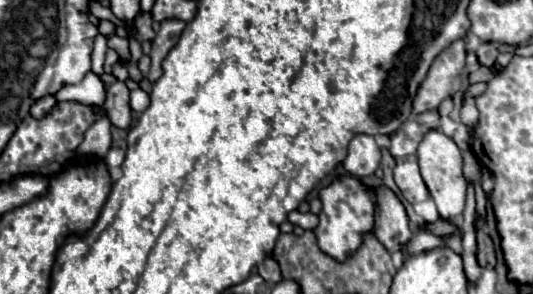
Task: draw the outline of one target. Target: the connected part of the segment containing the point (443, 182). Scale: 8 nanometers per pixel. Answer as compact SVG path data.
M426 132L426 136L422 138L422 142L418 146L418 166L420 166L422 178L432 194L432 200L438 206L440 216L446 216L448 220L458 218L466 204L468 184L462 174L462 154L460 154L460 148L456 146L456 142L442 132Z

